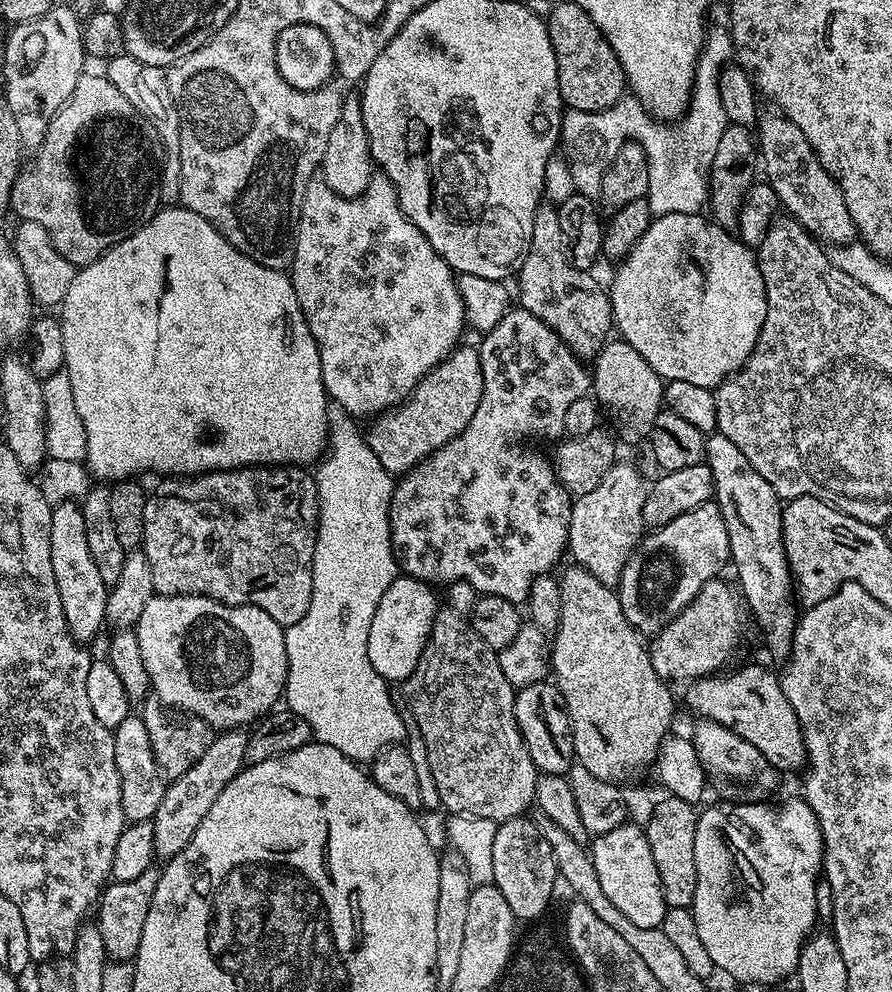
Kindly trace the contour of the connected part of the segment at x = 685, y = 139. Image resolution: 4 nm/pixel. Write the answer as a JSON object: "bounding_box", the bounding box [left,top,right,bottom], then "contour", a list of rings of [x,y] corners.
{"bounding_box":[639,23,734,214],"contour":[[[712,23],[705,29],[702,52],[698,59],[697,78],[678,128],[670,130],[665,123],[652,119],[648,132],[639,138],[646,154],[650,181],[645,200],[652,214],[699,213],[709,199],[708,181],[720,137],[729,123],[719,94],[719,71],[727,65],[734,50],[731,29],[724,23]]]}

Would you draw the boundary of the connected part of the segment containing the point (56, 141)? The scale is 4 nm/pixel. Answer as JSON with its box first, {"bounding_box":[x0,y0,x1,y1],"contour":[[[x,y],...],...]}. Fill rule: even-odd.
{"bounding_box":[11,74,161,266],"contour":[[[85,74],[80,77],[78,86],[74,86],[72,97],[65,100],[58,114],[54,114],[46,138],[35,153],[36,165],[25,167],[16,177],[11,211],[16,211],[20,220],[44,226],[58,254],[62,254],[66,262],[77,266],[93,264],[118,242],[146,226],[161,207],[160,184],[155,172],[156,152],[157,137],[150,131],[144,117],[126,102],[122,90],[110,83],[107,75]]]}

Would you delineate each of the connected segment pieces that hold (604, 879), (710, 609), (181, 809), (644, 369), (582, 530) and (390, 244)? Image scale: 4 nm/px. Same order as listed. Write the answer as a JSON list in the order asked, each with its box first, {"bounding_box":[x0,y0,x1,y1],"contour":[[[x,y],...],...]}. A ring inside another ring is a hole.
[{"bounding_box":[590,822,666,928],"contour":[[[625,822],[622,826],[610,830],[610,834],[595,837],[591,841],[592,846],[590,844],[590,855],[594,870],[598,870],[598,882],[602,882],[602,891],[605,892],[606,898],[610,898],[610,902],[614,902],[614,906],[618,906],[618,910],[622,910],[622,914],[630,918],[630,922],[634,922],[637,926],[658,928],[664,921],[666,911],[662,882],[658,878],[658,866],[654,866],[654,854],[650,854],[650,842],[645,829],[632,823]]]},{"bounding_box":[648,578,742,682],"contour":[[[717,578],[704,583],[697,596],[662,631],[651,637],[648,656],[661,680],[688,682],[693,678],[703,678],[723,669],[720,667],[731,658],[740,640],[742,604],[737,593],[732,593],[722,580]]]},{"bounding_box":[153,730,248,860],"contour":[[[224,730],[213,735],[206,754],[186,770],[176,780],[171,781],[163,794],[162,802],[153,816],[154,846],[159,859],[169,860],[175,857],[194,838],[202,818],[218,802],[218,794],[230,786],[232,779],[245,767],[246,742],[248,732],[244,730]]]},{"bounding_box":[590,338,664,446],"contour":[[[619,338],[607,341],[604,347],[600,349],[599,355],[593,361],[590,384],[596,402],[607,412],[607,415],[609,412],[612,416],[615,435],[623,445],[626,443],[634,446],[643,439],[645,441],[651,435],[654,418],[661,412],[664,404],[664,381],[653,370],[653,367],[642,358],[638,350],[635,350],[629,343]]]},{"bounding_box":[567,462,646,586],"contour":[[[617,462],[611,470],[590,490],[590,494],[575,497],[572,517],[568,527],[567,551],[577,565],[585,568],[598,582],[609,586],[620,583],[620,575],[645,531],[644,498],[646,483],[632,464]]]},{"bounding_box":[290,174,466,418],"contour":[[[383,174],[373,175],[372,181],[366,186],[361,196],[349,200],[344,196],[334,194],[323,178],[316,178],[308,185],[303,185],[300,192],[300,210],[296,221],[296,253],[292,259],[290,279],[294,286],[294,294],[298,298],[298,306],[310,326],[310,334],[320,351],[320,365],[324,389],[328,392],[333,405],[341,404],[352,416],[368,416],[376,418],[381,414],[401,405],[408,395],[418,386],[418,382],[434,366],[441,364],[450,353],[461,343],[460,335],[466,332],[464,319],[464,300],[460,297],[460,285],[457,273],[437,254],[434,246],[408,221],[408,216],[400,209],[396,191],[391,182]]]}]

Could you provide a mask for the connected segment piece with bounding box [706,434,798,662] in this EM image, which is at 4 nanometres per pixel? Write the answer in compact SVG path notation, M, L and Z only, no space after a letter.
M719 434L707 437L706 463L712 471L714 503L720 508L722 518L726 522L730 564L731 567L736 567L736 576L740 579L739 591L742 596L742 591L744 591L743 599L746 601L747 611L748 608L752 611L757 626L764 631L764 644L768 647L769 654L780 662L787 661L792 654L792 639L796 633L798 611L796 612L797 605L794 603L792 571L788 568L788 559L784 553L782 500L771 488L770 483L754 470L754 466L750 466L746 456L734 446L734 442L730 442L730 438Z

